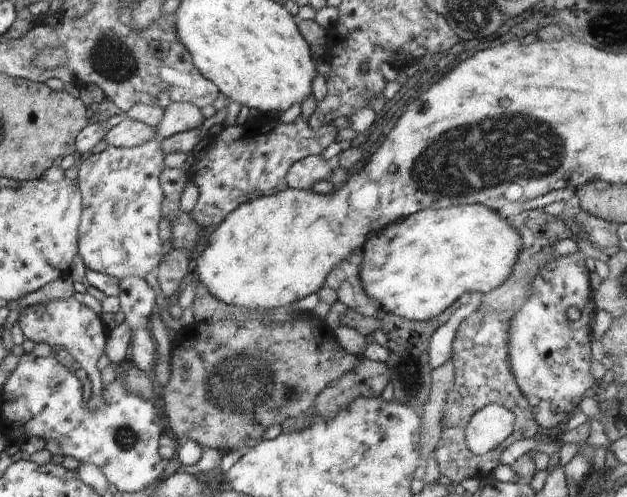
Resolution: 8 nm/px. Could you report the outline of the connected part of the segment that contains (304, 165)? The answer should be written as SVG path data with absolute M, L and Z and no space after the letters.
M308 156L297 161L284 176L288 188L311 190L311 184L318 180L327 180L336 163L325 161L320 156Z

